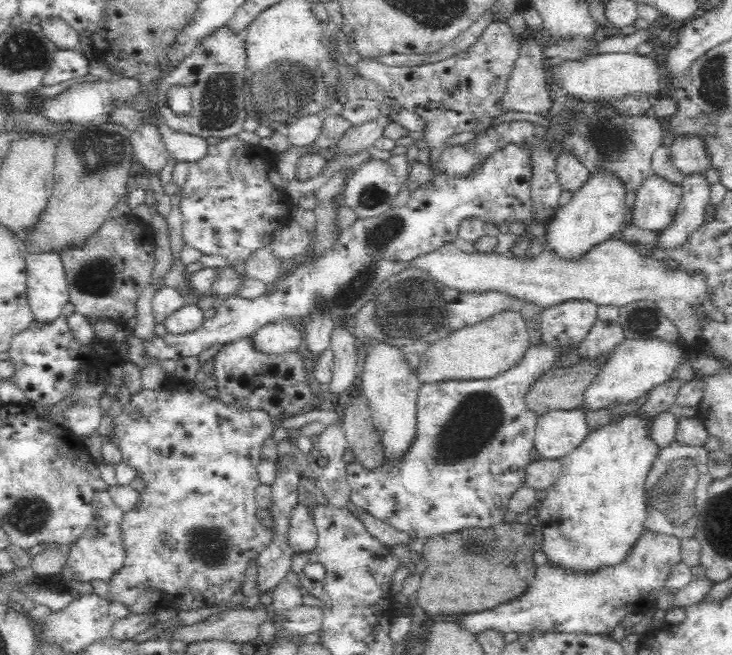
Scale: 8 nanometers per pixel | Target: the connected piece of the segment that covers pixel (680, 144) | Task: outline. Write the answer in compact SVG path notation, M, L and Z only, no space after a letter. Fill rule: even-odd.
M698 136L676 138L668 147L667 154L670 165L676 167L676 171L680 171L684 178L691 174L704 174L710 168L703 140Z

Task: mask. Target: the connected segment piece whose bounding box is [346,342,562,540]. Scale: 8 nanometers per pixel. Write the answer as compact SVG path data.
M540 342L539 345L531 346L522 360L516 363L516 366L510 368L501 375L494 378L484 380L447 380L441 383L428 383L420 387L417 398L417 429L414 442L408 449L408 452L399 458L390 469L388 465L382 465L378 469L366 470L360 467L356 462L346 465L346 481L350 485L350 500L356 506L365 508L372 516L383 520L386 524L393 526L396 530L407 532L416 539L427 540L430 537L437 536L440 538L444 534L450 532L458 532L462 528L488 528L505 522L504 516L509 512L509 500L522 485L524 485L526 471L525 468L531 463L533 442L535 438L535 428L537 418L535 412L532 412L525 403L525 396L529 393L529 388L536 382L546 371L549 371L555 366L557 361L562 356L561 352L557 352L554 348Z

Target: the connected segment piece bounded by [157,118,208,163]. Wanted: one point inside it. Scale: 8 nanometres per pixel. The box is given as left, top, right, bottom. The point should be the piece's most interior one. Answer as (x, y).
(183, 147)

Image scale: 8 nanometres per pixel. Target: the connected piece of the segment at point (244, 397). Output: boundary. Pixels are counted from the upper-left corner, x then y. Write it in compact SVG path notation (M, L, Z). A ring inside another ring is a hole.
M251 336L240 338L213 358L213 374L219 399L239 411L264 410L275 419L285 419L306 410L312 403L306 380L310 356L304 348L276 354L264 353L254 347Z

